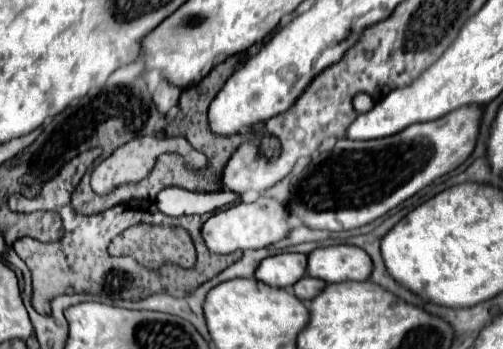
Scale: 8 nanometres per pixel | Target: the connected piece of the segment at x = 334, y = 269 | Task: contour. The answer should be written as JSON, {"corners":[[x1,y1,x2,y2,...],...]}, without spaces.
{"corners":[[333,245,309,253,307,275,319,277,327,283,367,281,371,271,371,257,357,245]]}

